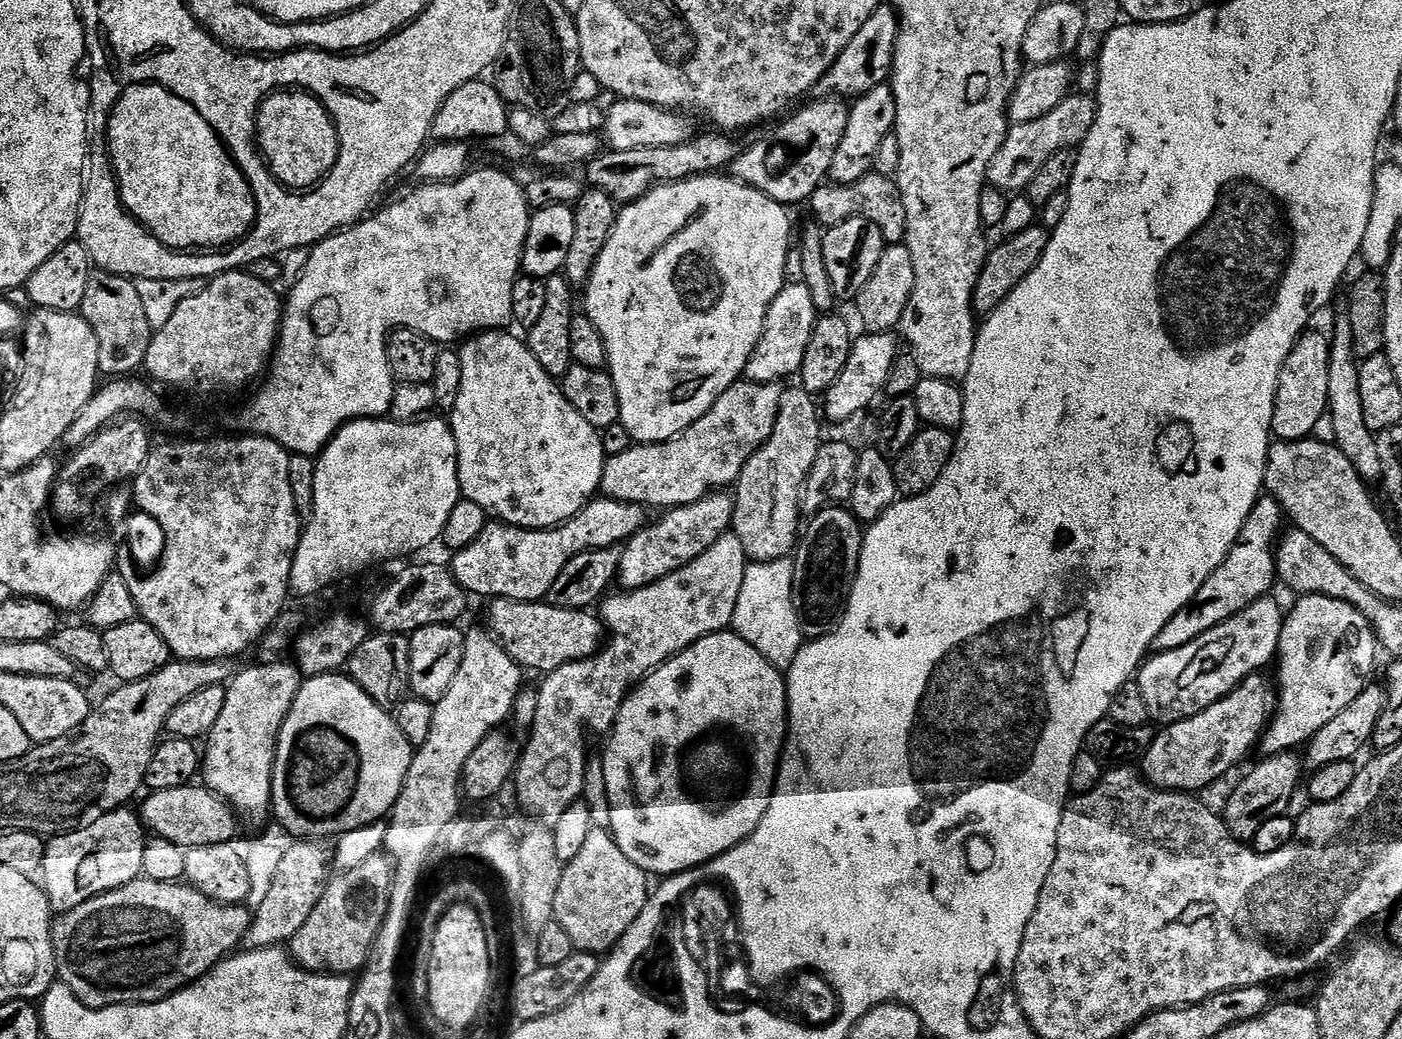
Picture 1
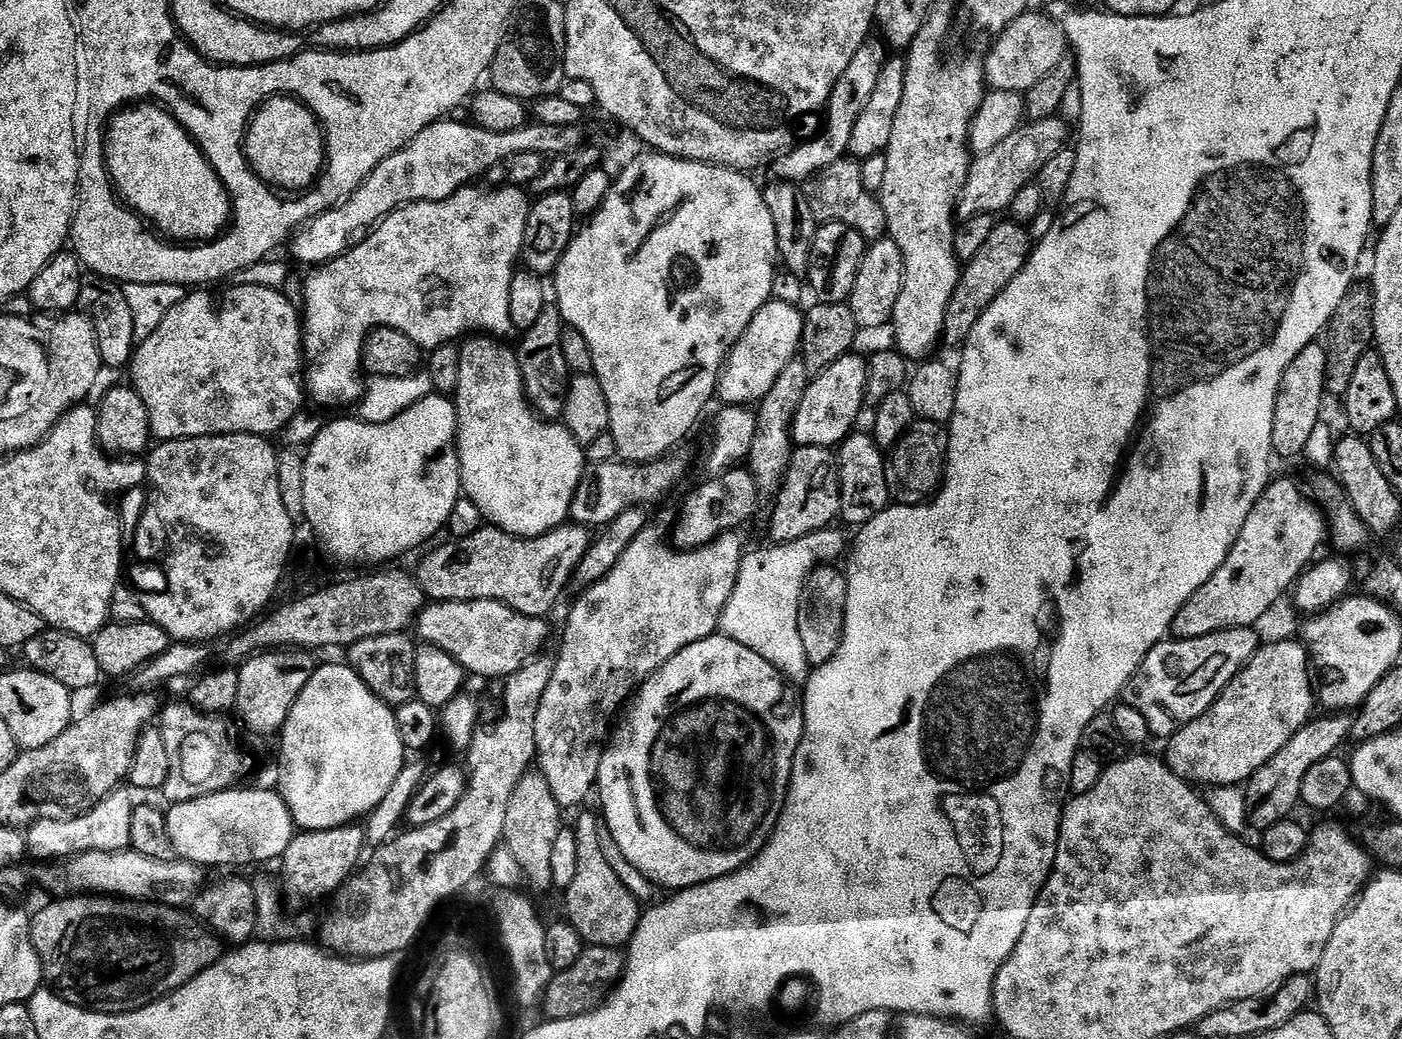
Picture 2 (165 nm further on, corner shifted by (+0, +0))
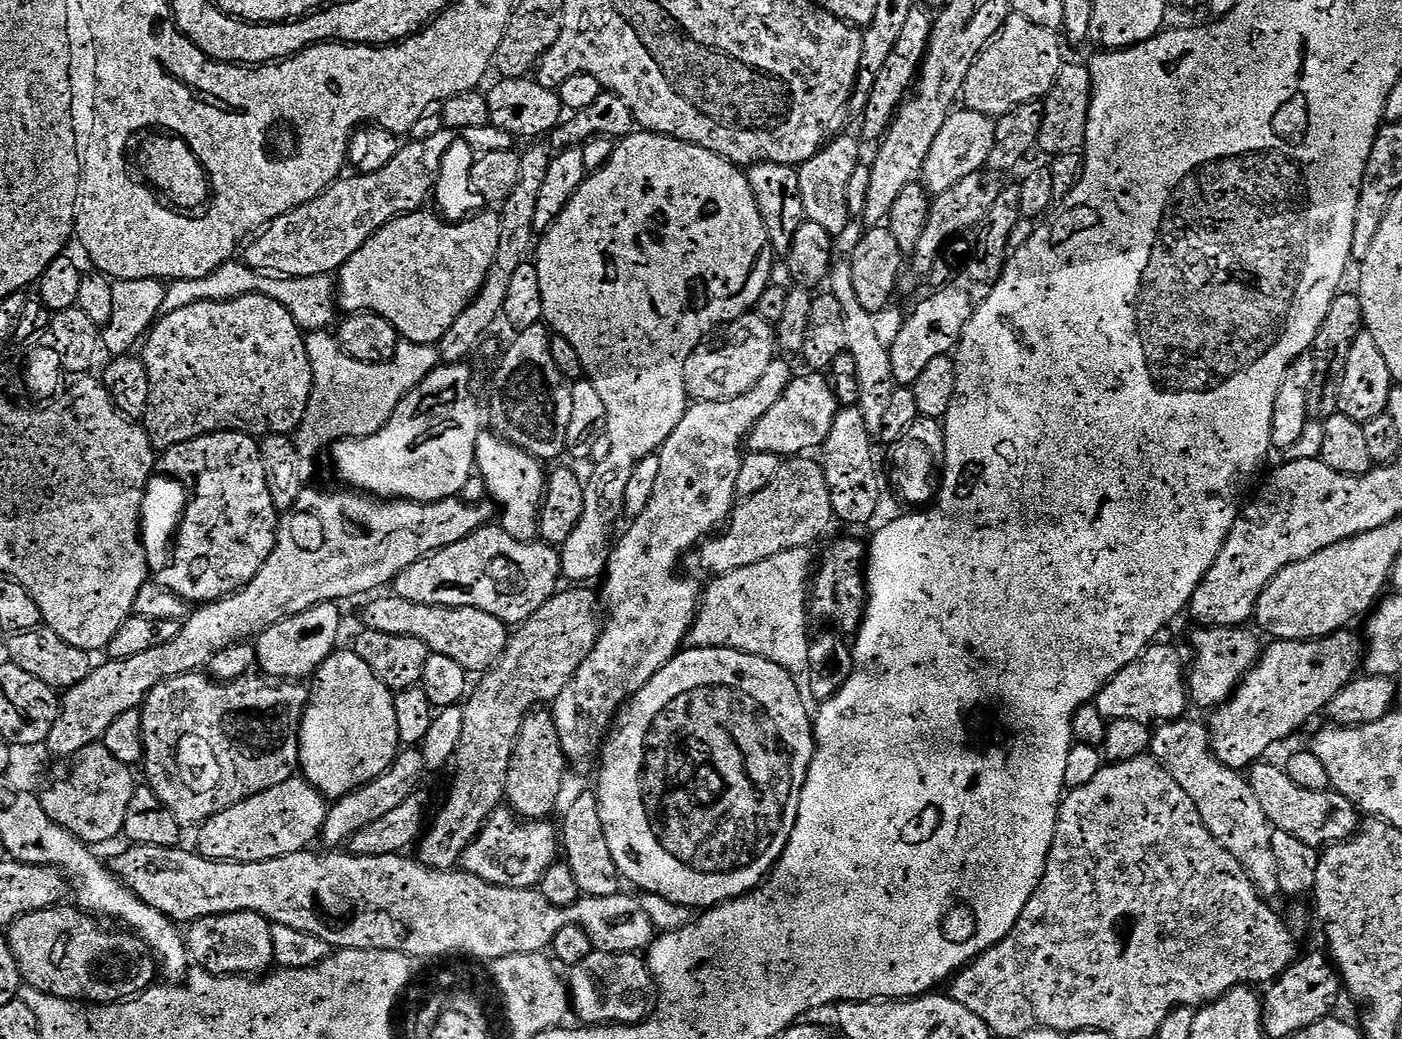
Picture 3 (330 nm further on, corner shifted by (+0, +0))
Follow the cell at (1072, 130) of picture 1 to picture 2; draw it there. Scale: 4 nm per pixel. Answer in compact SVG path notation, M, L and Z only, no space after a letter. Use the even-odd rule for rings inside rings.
M1060 118L1024 122L1014 130L1014 134L1010 134L1010 138L998 142L994 150L976 156L971 161L964 188L960 191L955 215L965 220L987 212L1000 214L1003 208L1004 211L1011 209L1014 194L1018 194L1022 186L1033 183L1039 177L1042 166L1046 166L1046 162L1050 162L1050 158L1054 158L1054 154L1069 143L1067 127L1069 125Z

